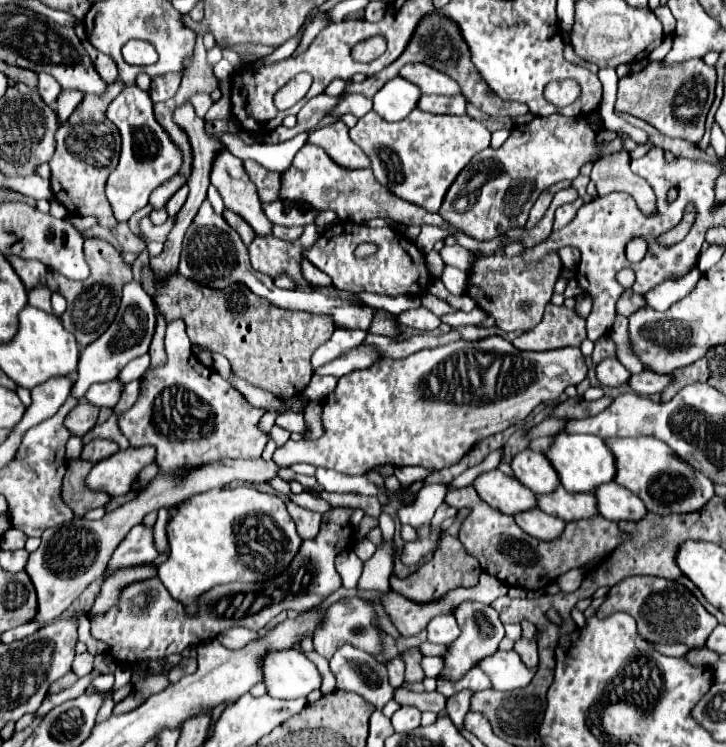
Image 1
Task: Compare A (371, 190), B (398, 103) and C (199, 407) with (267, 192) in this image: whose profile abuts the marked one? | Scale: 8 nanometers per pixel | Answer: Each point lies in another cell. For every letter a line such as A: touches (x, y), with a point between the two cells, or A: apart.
A: touches (279, 186)
B: apart
C: apart

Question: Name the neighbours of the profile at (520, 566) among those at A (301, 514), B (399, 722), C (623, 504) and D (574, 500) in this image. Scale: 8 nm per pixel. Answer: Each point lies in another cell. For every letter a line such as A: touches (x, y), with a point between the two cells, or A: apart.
A: apart
B: apart
C: touches (608, 518)
D: touches (582, 518)

